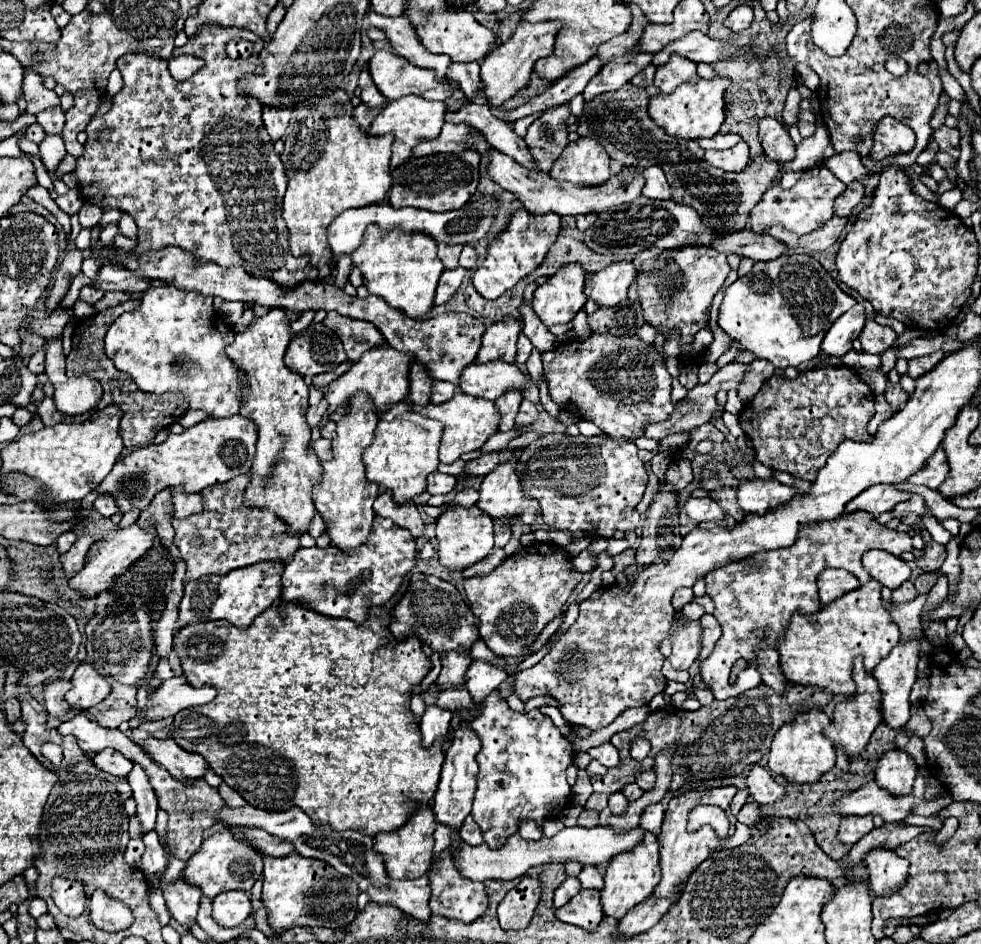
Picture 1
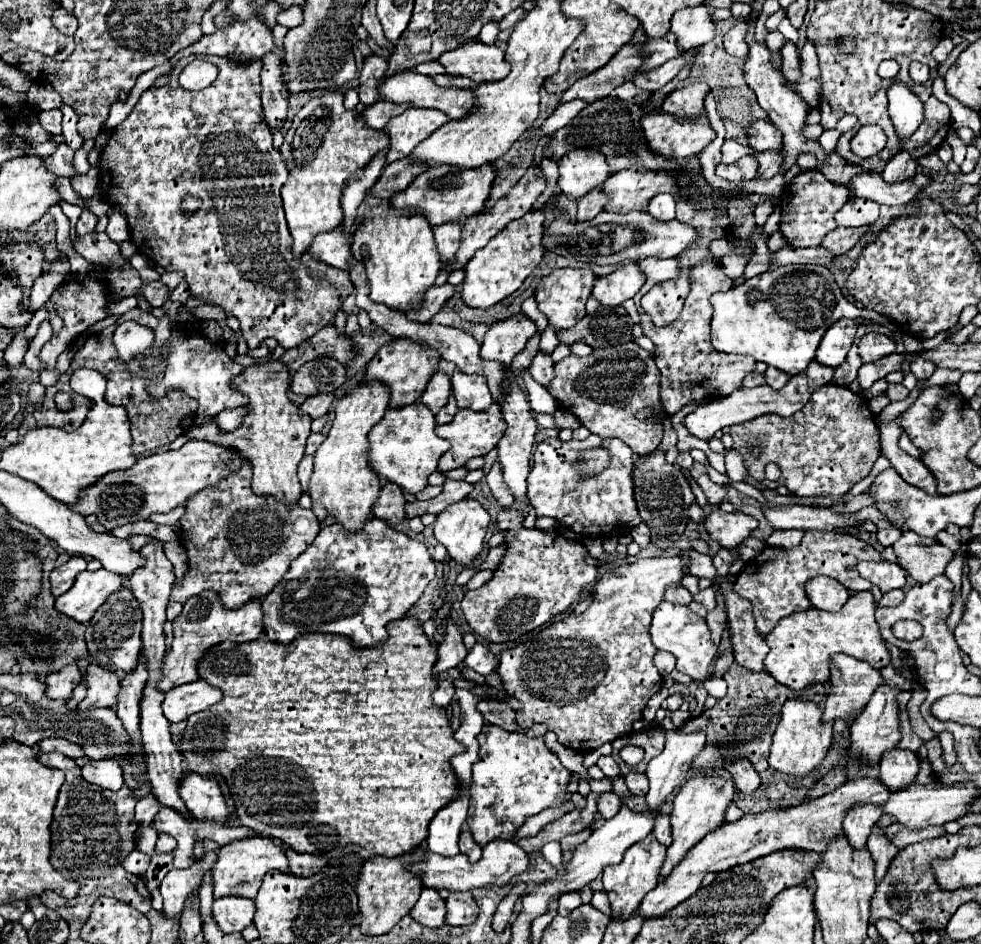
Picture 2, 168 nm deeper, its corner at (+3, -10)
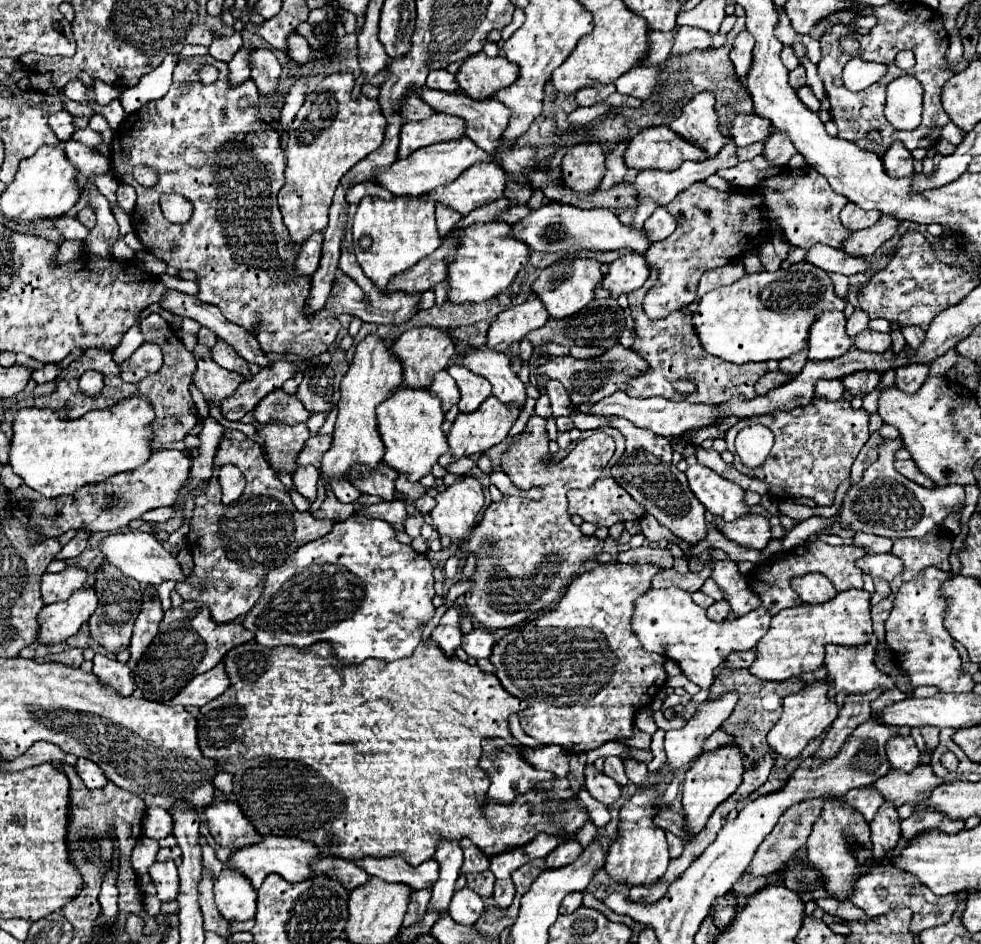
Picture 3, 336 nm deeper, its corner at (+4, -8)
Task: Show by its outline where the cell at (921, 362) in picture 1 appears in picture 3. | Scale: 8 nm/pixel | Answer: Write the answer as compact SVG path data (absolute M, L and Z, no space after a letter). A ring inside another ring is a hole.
M902 327L900 331L902 331L904 339L906 339L906 345L908 345L912 351L920 349L920 345L922 345L922 341L924 341L924 331L922 331L922 329L918 329L918 327Z

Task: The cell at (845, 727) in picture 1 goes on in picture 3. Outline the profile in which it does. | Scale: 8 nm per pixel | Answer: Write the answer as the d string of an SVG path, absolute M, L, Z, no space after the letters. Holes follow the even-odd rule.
M826 645L826 677L830 681L828 697L838 693L870 693L878 687L892 689L894 681L874 665L874 647L846 649L840 645Z

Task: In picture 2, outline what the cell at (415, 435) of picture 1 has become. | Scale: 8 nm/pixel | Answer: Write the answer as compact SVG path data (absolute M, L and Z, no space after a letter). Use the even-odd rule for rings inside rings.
M419 401L399 409L387 409L383 419L369 431L369 461L375 473L391 483L397 483L405 491L423 491L429 475L437 469L439 457L451 447L451 443L435 435L435 427L435 413Z

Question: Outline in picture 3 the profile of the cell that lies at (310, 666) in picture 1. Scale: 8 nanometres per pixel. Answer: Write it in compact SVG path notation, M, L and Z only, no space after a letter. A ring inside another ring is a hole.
M426 639L420 641L420 645L414 649L412 657L396 659L390 663L382 661L382 659L366 659L362 665L344 665L336 659L332 643L328 643L328 641L318 641L318 643L312 643L302 649L286 647L286 645L270 649L270 647L258 645L256 641L250 641L250 643L230 649L222 663L224 663L226 675L230 679L230 689L200 709L198 745L206 759L212 759L218 763L218 771L230 771L234 775L236 803L240 805L242 813L246 815L246 819L254 825L254 829L260 835L278 833L278 835L286 835L286 837L304 839L304 841L312 843L314 847L318 847L318 851L324 857L332 855L332 857L342 857L342 859L350 859L350 861L358 861L364 857L376 857L376 859L404 857L410 865L420 865L434 855L438 837L446 837L452 841L468 837L476 847L480 847L488 857L492 857L492 855L498 855L502 849L510 849L510 845L522 845L522 841L528 841L530 837L534 837L534 833L554 833L554 829L560 827L562 833L566 833L566 837L572 837L584 825L584 821L588 817L586 809L576 803L576 797L568 789L566 775L568 775L570 753L562 747L542 747L542 749L524 747L524 757L536 769L552 771L556 775L556 779L534 787L534 791L530 791L522 797L516 797L516 801L512 801L510 805L498 805L494 801L488 801L486 811L482 811L482 801L486 801L482 797L486 795L490 781L488 781L486 773L478 767L478 759L482 755L480 741L484 737L510 739L512 733L508 729L508 717L510 717L510 713L522 711L526 707L526 703L518 701L510 693L506 693L506 689L502 689L502 683L498 681L496 675L484 673L476 665L468 665L456 657L448 659L438 645L434 645ZM562 799L568 799L570 803L562 805L560 803Z

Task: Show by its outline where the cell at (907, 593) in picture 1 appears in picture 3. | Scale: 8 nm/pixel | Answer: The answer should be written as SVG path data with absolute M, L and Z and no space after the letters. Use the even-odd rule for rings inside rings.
M874 579L874 587L876 587L876 591L874 591L874 595L872 595L872 605L880 603L882 599L886 599L886 597L892 595L890 585L888 585L886 581L882 581L882 579Z

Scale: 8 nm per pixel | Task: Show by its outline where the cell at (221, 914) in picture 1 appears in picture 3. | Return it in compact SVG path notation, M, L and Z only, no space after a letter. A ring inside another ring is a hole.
M220 873L214 883L214 903L226 921L250 921L256 915L256 891L238 873Z

